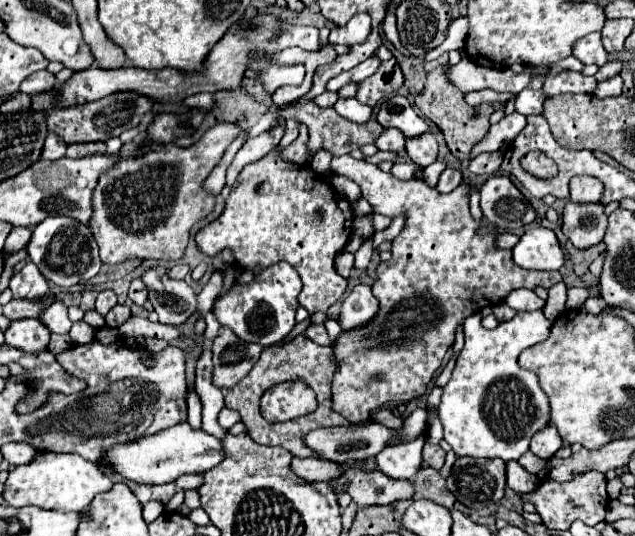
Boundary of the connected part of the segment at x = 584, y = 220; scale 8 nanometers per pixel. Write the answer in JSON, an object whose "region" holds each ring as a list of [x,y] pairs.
{"region":[[[566,203],[562,221],[562,233],[580,249],[600,243],[608,225],[600,203]]]}

